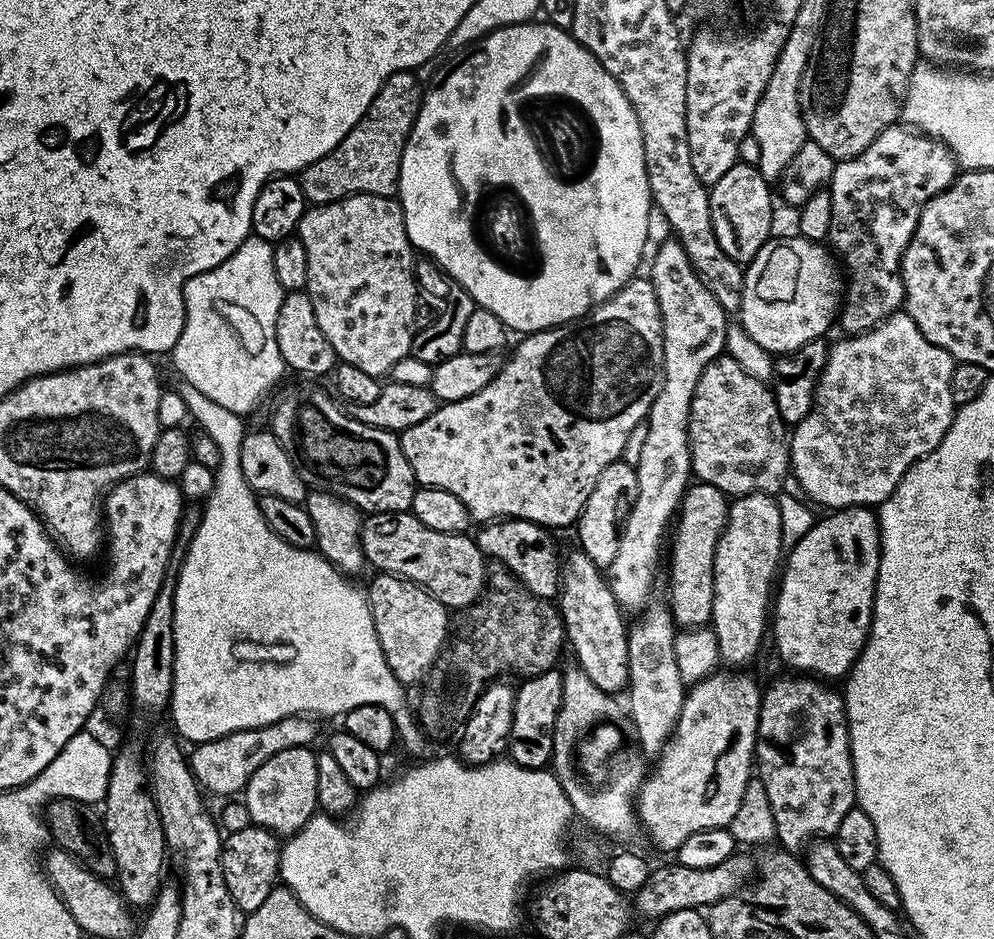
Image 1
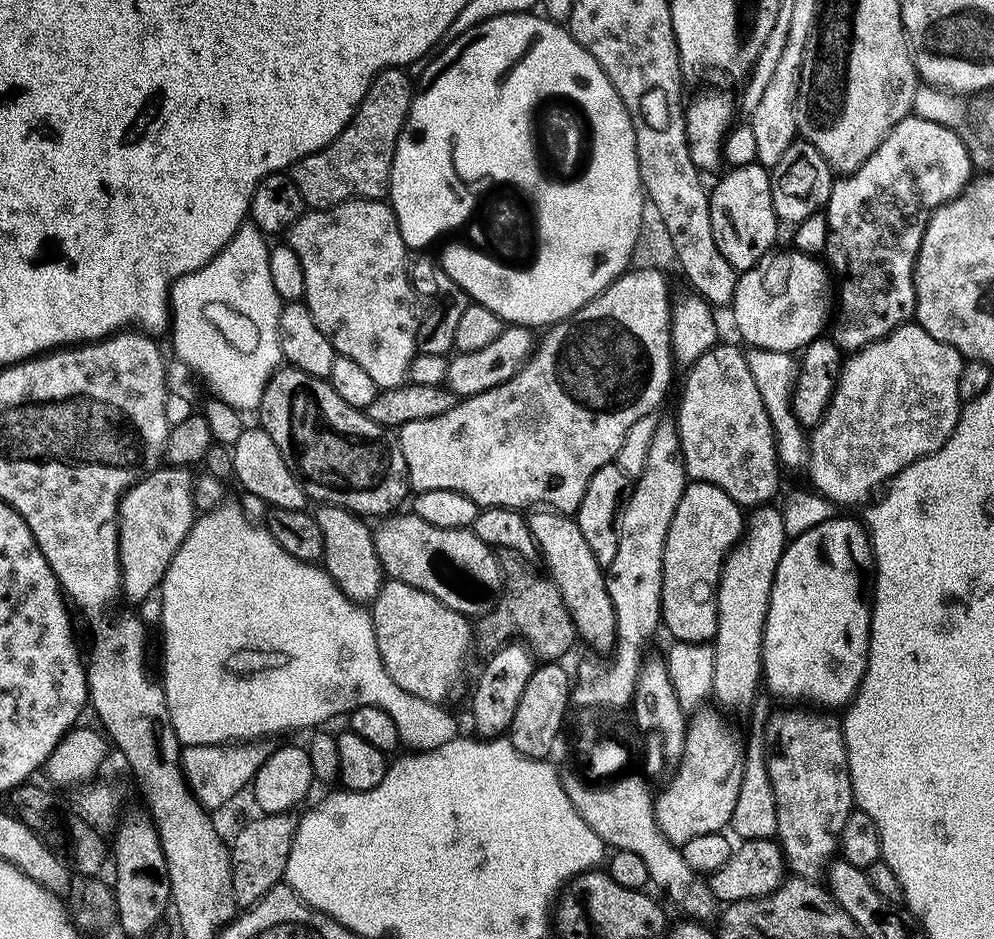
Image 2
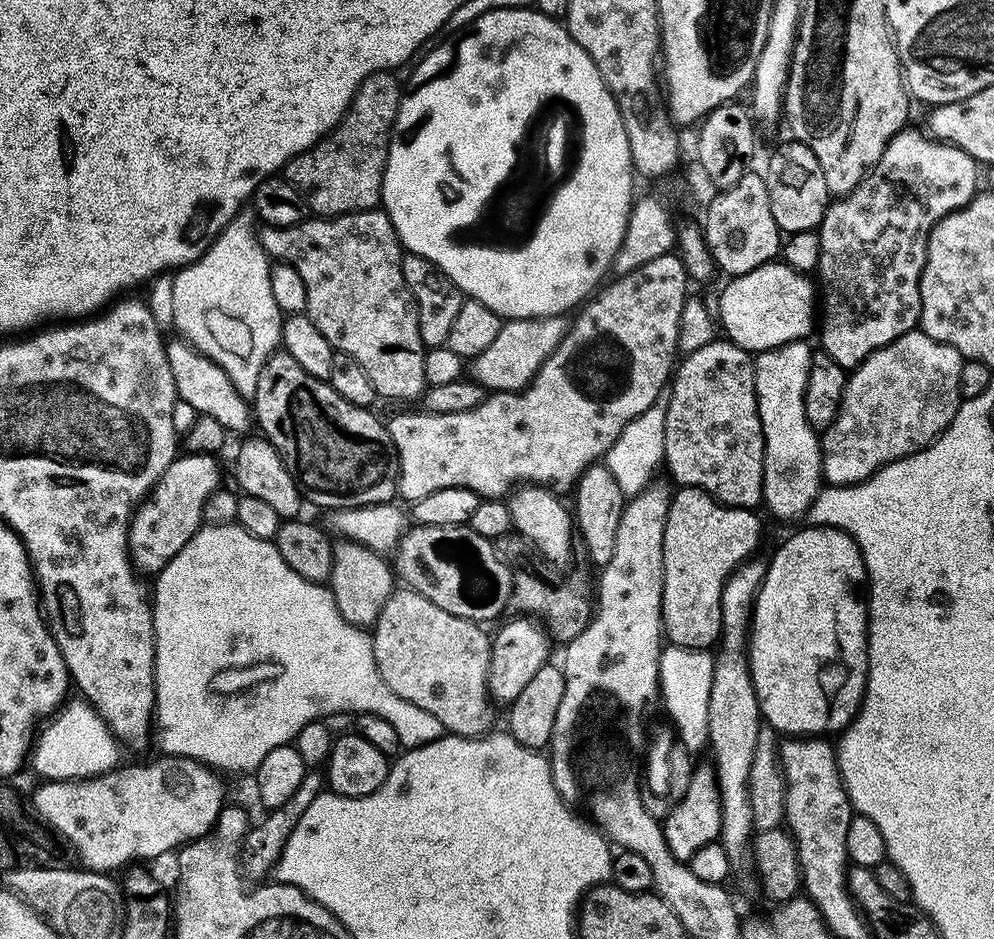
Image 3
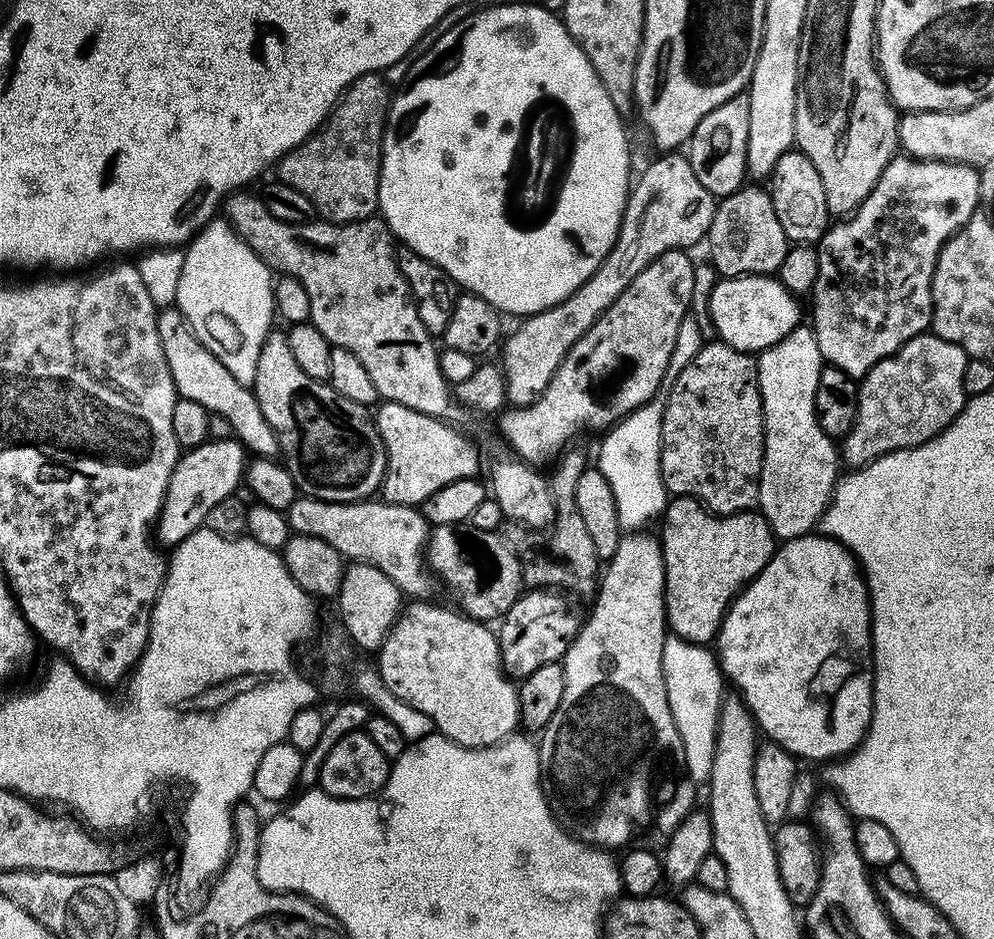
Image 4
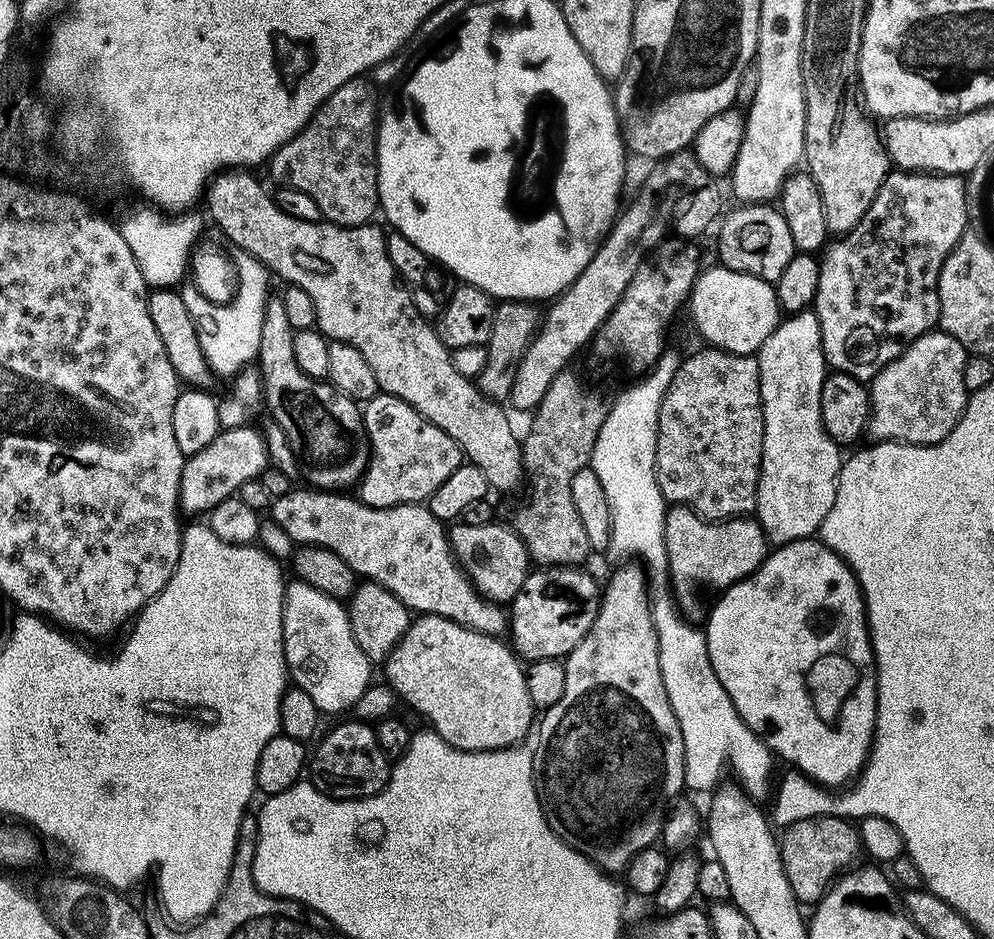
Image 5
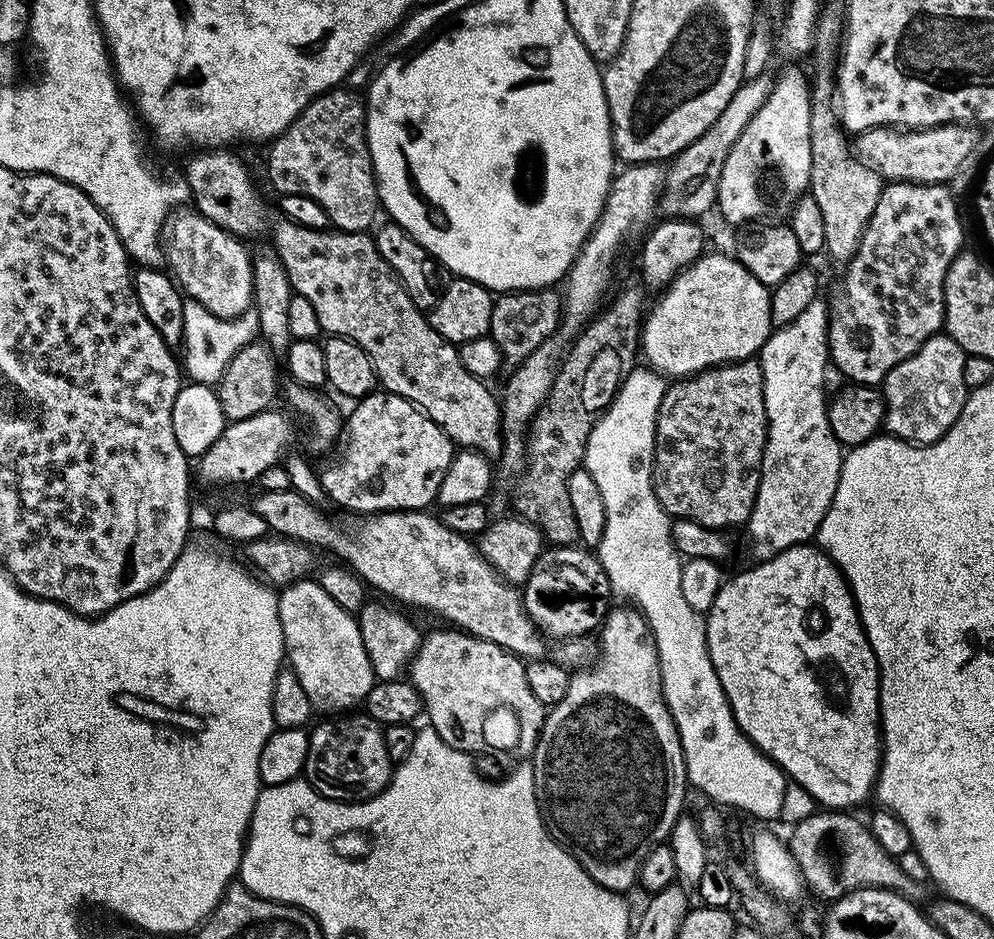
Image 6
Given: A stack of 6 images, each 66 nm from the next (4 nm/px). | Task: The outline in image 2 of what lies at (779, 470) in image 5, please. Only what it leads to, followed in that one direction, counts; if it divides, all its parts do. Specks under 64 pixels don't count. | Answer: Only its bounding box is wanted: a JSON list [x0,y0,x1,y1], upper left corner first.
[746,347,808,469]

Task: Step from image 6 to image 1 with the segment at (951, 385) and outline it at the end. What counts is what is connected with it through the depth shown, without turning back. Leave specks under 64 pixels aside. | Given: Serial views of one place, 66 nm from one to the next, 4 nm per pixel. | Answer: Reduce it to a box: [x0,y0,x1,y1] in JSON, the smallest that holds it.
[790,310,957,510]

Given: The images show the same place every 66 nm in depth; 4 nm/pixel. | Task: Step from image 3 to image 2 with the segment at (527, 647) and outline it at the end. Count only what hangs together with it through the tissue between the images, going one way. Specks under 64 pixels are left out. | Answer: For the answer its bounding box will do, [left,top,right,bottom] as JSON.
[472,642,536,738]

